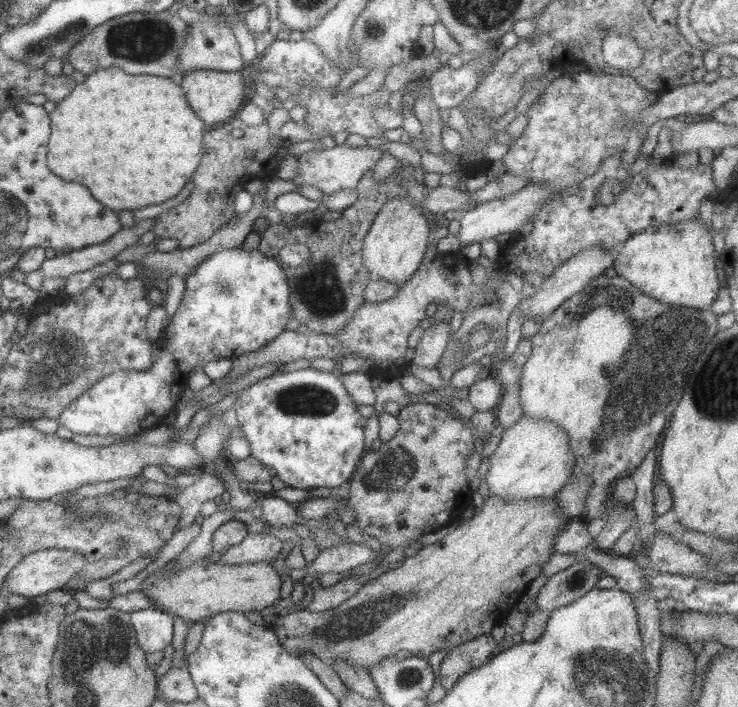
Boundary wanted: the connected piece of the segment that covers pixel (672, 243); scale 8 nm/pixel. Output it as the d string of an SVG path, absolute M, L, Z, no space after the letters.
M702 219L642 229L618 247L613 264L616 276L630 280L640 292L650 295L656 302L709 310L721 290L716 272L713 235Z

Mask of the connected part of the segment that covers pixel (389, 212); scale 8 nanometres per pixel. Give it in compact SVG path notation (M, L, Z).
M393 198L377 212L363 241L363 264L372 278L378 277L398 286L408 282L425 260L430 224L410 198Z

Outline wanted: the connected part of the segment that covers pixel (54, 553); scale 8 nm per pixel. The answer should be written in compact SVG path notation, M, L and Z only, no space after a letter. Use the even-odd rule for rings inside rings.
M49 548L27 554L20 559L19 563L7 574L6 581L9 590L14 594L26 596L40 596L61 589L69 580L72 580L85 565L85 556L80 551L68 549Z

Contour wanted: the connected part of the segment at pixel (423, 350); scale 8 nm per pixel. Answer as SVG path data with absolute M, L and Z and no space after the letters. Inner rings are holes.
M449 322L432 324L422 334L415 347L415 356L411 362L430 369L436 367L450 339Z

